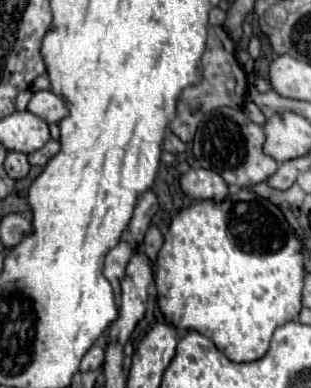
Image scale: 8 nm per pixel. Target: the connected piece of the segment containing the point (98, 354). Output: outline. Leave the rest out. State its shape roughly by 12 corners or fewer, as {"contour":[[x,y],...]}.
{"contour":[[94,344],[82,358],[80,372],[98,370],[104,362],[104,348]]}

